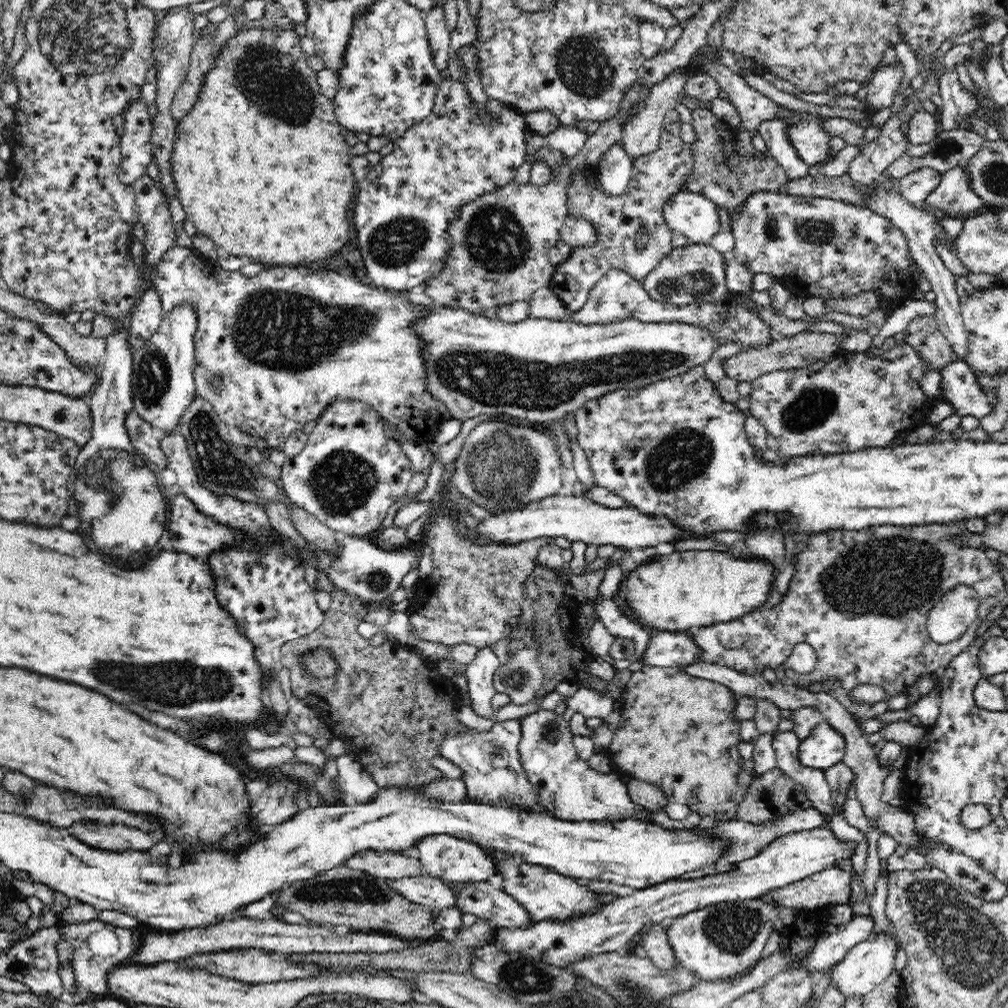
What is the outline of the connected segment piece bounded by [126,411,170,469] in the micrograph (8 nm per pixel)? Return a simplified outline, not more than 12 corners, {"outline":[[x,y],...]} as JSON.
{"outline":[[136,411],[126,424],[135,450],[170,468],[160,433]]}

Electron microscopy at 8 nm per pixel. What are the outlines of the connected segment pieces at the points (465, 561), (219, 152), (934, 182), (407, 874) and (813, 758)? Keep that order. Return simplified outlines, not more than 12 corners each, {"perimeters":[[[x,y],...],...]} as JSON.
{"perimeters":[[[444,511],[414,585],[421,639],[478,648],[509,638],[538,552],[464,537]],[[293,31],[228,41],[175,145],[199,234],[350,246],[361,185]],[[920,168],[904,178],[902,197],[921,205],[940,187],[944,173]],[[390,851],[356,854],[346,867],[385,879],[424,876],[418,855]],[[830,721],[801,749],[804,765],[826,771],[847,758],[849,742]]]}

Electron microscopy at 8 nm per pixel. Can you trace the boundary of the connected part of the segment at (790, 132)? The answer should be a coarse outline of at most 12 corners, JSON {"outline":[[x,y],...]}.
{"outline":[[813,118],[790,125],[786,139],[808,168],[828,154],[830,137]]}

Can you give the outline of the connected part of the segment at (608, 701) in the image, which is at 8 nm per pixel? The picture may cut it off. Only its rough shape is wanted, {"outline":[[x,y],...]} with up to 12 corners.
{"outline":[[582,686],[566,705],[572,714],[605,718],[618,705]]}

